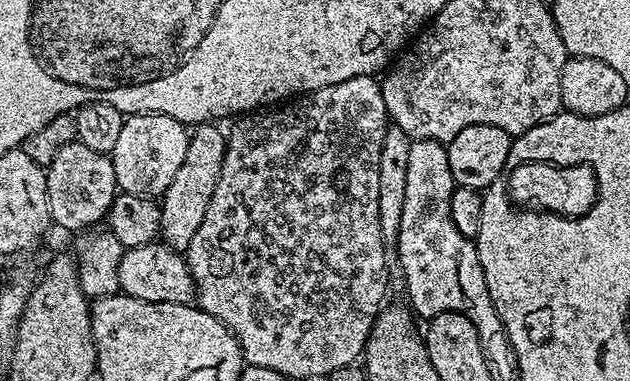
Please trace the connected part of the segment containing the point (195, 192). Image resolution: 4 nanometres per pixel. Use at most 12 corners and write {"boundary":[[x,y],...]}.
{"boundary":[[191,130],[160,206],[163,244],[187,251],[222,171],[225,130]]}

